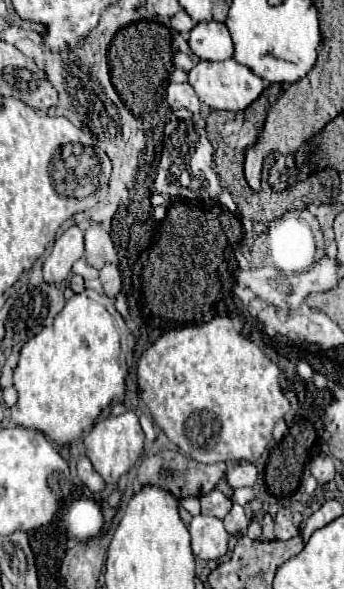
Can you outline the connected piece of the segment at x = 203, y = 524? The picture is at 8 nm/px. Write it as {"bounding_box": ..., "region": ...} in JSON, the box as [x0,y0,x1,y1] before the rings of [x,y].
{"bounding_box":[190,515,228,561],"region":[[[196,515],[190,523],[192,551],[204,561],[220,559],[228,549],[228,533],[220,519]]]}

